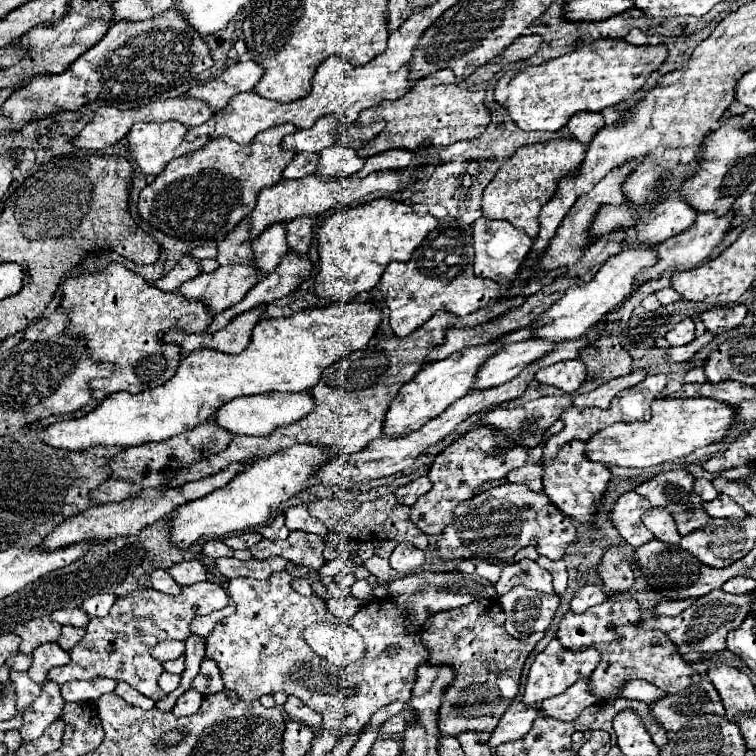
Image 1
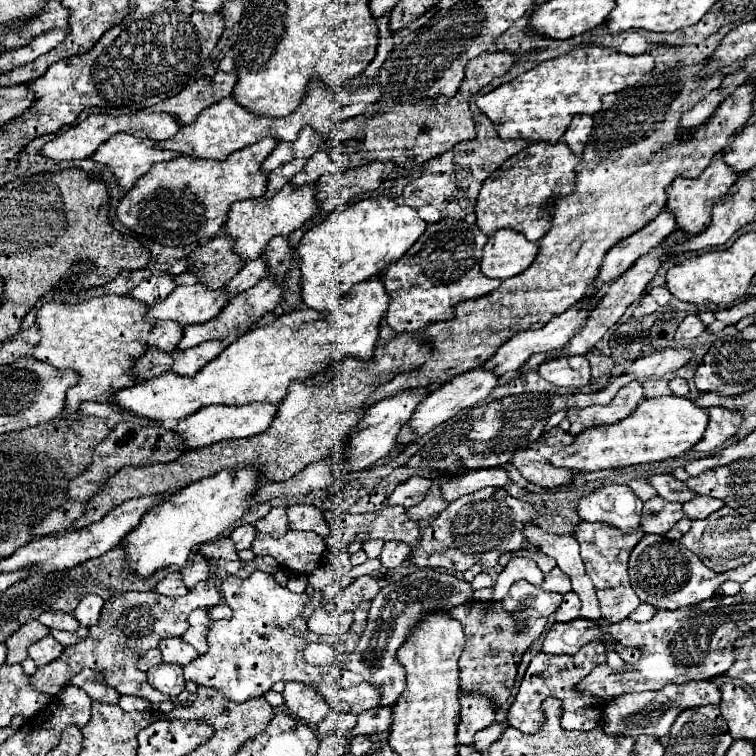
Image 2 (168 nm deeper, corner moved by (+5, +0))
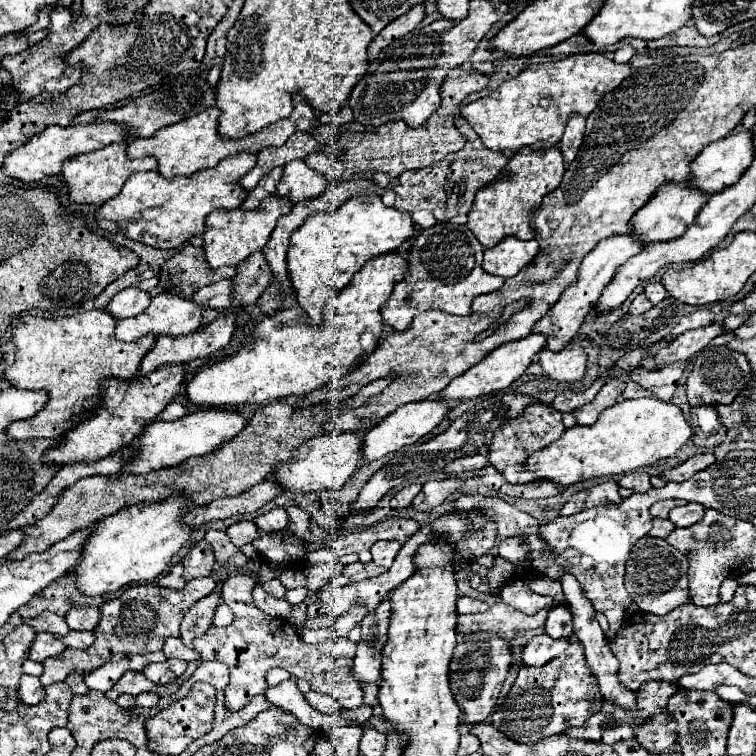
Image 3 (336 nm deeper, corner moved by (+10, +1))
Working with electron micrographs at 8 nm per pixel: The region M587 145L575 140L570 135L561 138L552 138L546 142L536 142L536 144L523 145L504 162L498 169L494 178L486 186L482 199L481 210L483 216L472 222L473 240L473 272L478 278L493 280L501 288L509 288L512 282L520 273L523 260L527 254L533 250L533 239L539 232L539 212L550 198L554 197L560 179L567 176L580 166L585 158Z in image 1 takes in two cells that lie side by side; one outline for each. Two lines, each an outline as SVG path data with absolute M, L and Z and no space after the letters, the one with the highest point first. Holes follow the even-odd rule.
M570 135L518 147L486 186L481 199L483 216L491 220L506 220L535 239L539 232L540 209L554 197L560 179L574 173L580 166L586 150L587 145Z
M480 216L471 224L473 240L473 272L478 278L493 280L501 288L509 288L520 273L523 260L533 250L533 238L526 233L514 228L506 220L491 220L486 216Z

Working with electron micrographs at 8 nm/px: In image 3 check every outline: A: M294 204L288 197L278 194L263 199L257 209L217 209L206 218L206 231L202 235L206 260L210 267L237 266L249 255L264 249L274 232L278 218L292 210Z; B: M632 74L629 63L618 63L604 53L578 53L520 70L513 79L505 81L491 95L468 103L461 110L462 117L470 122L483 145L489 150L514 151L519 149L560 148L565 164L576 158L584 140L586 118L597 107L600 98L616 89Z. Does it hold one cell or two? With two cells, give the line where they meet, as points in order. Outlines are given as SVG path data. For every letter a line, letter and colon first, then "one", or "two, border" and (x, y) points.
A: one
B: two, border (585, 118), (578, 112), (573, 113), (565, 122), (564, 130), (556, 143), (557, 145)

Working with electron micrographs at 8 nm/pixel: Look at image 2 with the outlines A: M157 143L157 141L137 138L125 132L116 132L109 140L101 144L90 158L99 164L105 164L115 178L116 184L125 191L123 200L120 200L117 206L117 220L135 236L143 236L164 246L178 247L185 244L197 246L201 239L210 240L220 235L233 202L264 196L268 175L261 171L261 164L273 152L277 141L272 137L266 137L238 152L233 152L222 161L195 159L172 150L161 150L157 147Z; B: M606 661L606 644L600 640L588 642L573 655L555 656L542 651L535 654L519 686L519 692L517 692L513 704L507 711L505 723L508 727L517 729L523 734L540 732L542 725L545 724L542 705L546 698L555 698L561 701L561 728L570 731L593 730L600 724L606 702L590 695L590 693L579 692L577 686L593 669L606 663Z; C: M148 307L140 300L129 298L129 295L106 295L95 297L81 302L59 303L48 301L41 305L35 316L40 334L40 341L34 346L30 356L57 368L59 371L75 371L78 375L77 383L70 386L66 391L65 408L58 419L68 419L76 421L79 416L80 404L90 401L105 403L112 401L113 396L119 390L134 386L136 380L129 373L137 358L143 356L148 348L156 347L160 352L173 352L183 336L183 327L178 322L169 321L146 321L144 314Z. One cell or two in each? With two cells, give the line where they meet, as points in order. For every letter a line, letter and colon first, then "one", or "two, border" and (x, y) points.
A: two, border (179, 155), (155, 163), (125, 192)
B: one
C: one

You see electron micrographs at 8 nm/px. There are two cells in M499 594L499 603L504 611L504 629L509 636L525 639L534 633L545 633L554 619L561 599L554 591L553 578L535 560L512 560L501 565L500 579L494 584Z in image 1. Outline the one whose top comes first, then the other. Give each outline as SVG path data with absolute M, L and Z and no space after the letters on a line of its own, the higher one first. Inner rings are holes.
M512 560L501 565L500 579L494 584L499 597L518 586L542 592L546 595L557 595L553 587L553 578L545 568L535 560Z
M518 586L499 597L504 611L504 629L509 636L525 639L534 633L545 633L554 619L561 599Z

